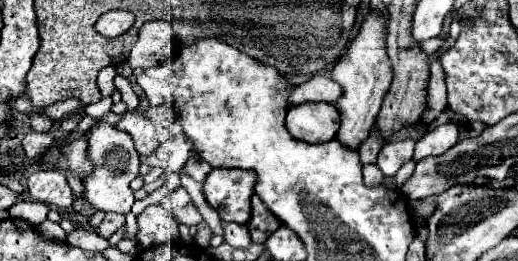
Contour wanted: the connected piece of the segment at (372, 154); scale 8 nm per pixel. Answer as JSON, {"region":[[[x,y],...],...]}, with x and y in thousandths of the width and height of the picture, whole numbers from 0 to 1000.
{"region":[[[718,498],[718,513],[699,544],[699,559],[691,567],[691,590],[695,590],[695,621],[699,636],[707,628],[726,628],[726,598],[737,567],[737,544],[734,544],[734,521],[726,513],[726,498]]]}

